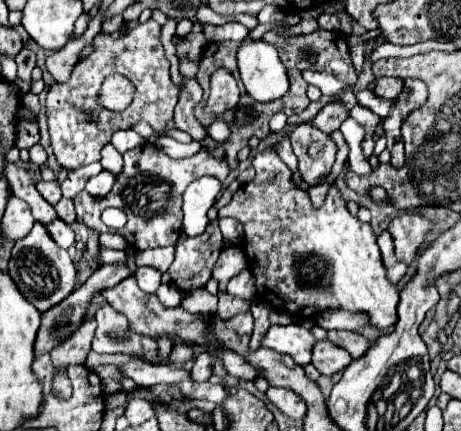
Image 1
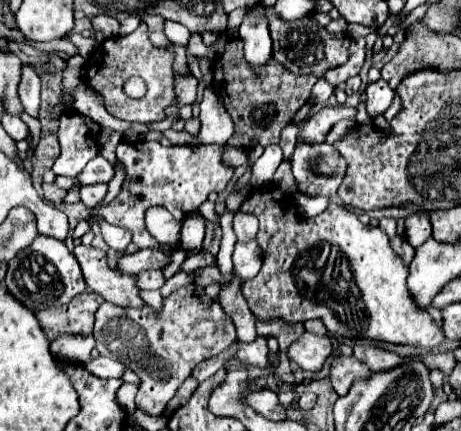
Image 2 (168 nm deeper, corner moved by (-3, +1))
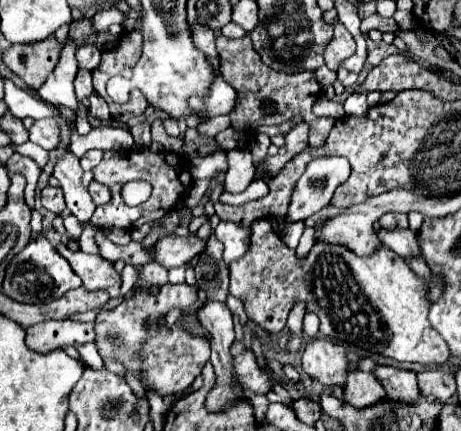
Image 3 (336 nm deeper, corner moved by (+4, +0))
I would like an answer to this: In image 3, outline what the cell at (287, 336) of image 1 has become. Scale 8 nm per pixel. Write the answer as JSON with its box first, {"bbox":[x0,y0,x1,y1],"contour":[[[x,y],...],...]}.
{"bbox":[303,338,349,386],"contour":[[[311,338],[303,352],[303,370],[323,386],[345,386],[349,360],[347,350],[327,338]]]}

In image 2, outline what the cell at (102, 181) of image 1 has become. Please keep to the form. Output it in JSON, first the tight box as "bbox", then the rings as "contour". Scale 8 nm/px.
{"bbox":[80,183,108,207],"contour":[[[94,183],[94,185],[84,185],[80,187],[80,199],[86,203],[86,207],[94,207],[98,201],[104,199],[108,193],[108,183]]]}

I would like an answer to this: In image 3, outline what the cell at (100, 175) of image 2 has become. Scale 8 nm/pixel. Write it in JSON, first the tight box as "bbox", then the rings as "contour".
{"bbox":[81,150,103,172],"contour":[[[89,150],[89,152],[81,158],[83,170],[85,170],[85,172],[87,172],[87,170],[93,170],[93,168],[101,162],[101,158],[103,158],[103,152],[101,152],[101,150]]]}

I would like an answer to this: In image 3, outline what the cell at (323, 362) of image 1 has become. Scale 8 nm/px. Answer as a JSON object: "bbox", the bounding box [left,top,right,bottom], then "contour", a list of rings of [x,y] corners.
{"bbox":[345,370,387,410],"contour":[[[363,370],[349,372],[347,386],[345,386],[345,402],[349,402],[357,410],[363,410],[383,400],[387,400],[387,394],[375,374]]]}

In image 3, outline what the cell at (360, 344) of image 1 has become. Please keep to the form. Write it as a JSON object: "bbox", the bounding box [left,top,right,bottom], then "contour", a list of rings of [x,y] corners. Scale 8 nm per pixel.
{"bbox":[375,366,421,404],"contour":[[[377,366],[375,376],[379,376],[387,396],[391,402],[415,404],[421,398],[421,390],[417,384],[417,374],[411,370],[399,370],[391,366]]]}

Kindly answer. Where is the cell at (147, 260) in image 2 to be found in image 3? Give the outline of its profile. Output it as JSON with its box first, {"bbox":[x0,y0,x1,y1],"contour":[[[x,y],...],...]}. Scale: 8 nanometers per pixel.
{"bbox":[153,236,205,268],"contour":[[[165,236],[157,242],[153,260],[159,264],[165,264],[165,268],[175,268],[175,266],[185,266],[189,264],[195,256],[205,252],[205,242],[197,236]]]}

